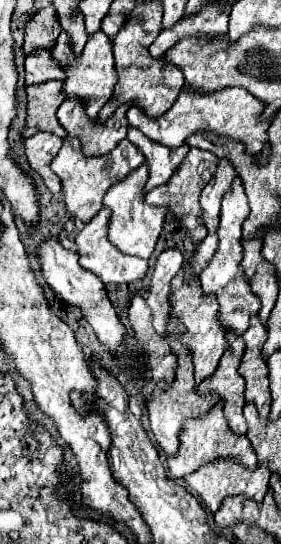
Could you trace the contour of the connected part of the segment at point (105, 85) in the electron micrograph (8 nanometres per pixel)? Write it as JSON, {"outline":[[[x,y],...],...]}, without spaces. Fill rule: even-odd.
{"outline":[[[97,31],[85,45],[83,53],[79,59],[73,57],[73,51],[69,47],[69,37],[67,33],[61,33],[57,37],[57,43],[55,47],[51,49],[51,57],[61,63],[61,69],[65,71],[65,81],[63,81],[63,95],[65,97],[77,97],[83,107],[85,107],[85,113],[91,121],[97,121],[97,113],[101,111],[101,107],[109,101],[111,93],[113,93],[113,87],[117,83],[117,71],[113,67],[113,51],[111,51],[111,41],[107,39],[107,35],[103,31]]]}

